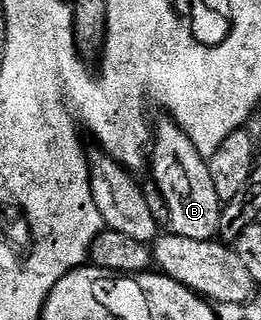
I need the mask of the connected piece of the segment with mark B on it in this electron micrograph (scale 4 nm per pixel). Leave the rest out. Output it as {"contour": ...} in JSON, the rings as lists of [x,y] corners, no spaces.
{"contour":[[[162,118],[162,121],[157,121],[156,127],[152,132],[152,147],[148,153],[148,172],[151,172],[152,182],[160,190],[160,194],[164,194],[164,202],[168,206],[168,228],[175,236],[183,236],[184,238],[196,238],[197,240],[213,240],[218,236],[218,227],[220,226],[220,218],[222,217],[222,209],[224,202],[216,194],[216,186],[212,186],[212,174],[210,173],[209,163],[196,150],[196,146],[192,146],[192,138],[188,138],[188,134],[183,130],[175,120]]]}

